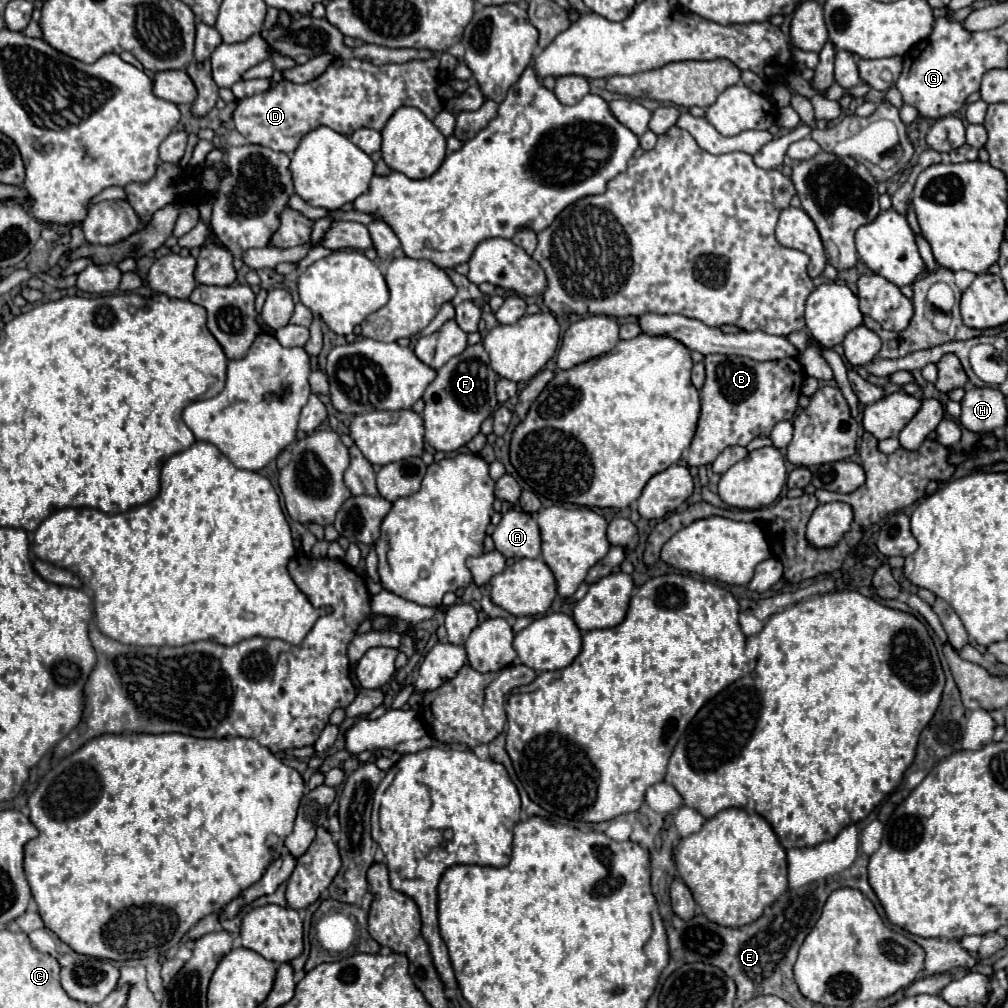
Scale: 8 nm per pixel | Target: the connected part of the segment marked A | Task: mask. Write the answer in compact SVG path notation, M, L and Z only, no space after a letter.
M514 512L502 516L492 540L496 550L506 558L538 558L540 556L540 530L538 522L526 512Z

